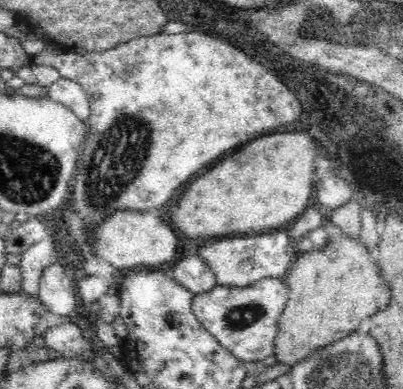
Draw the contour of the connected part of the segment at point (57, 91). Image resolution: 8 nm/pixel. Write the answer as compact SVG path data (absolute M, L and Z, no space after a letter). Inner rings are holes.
M62 77L48 86L48 97L71 109L79 119L87 121L90 101L81 84Z

